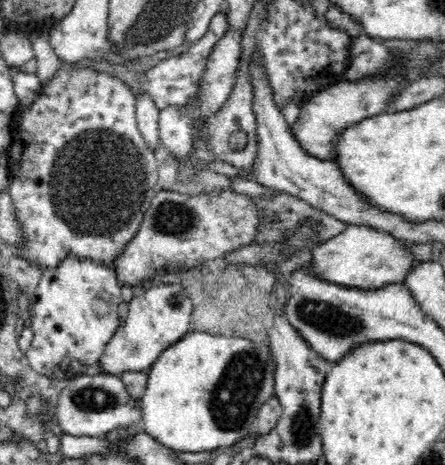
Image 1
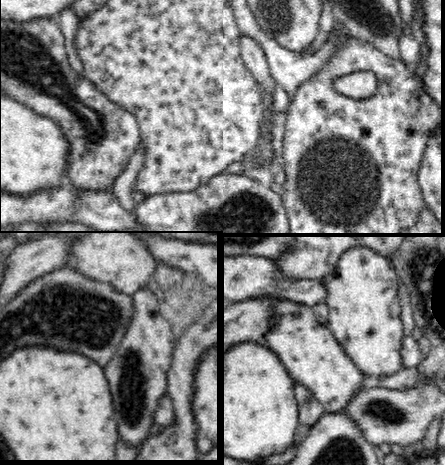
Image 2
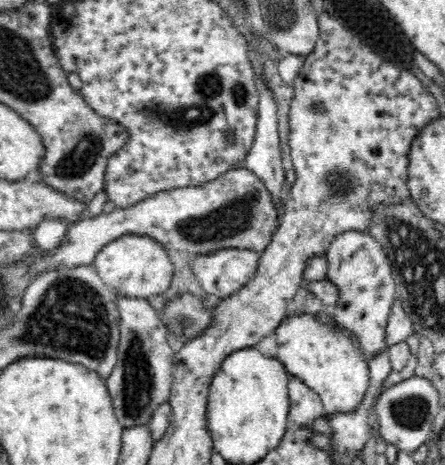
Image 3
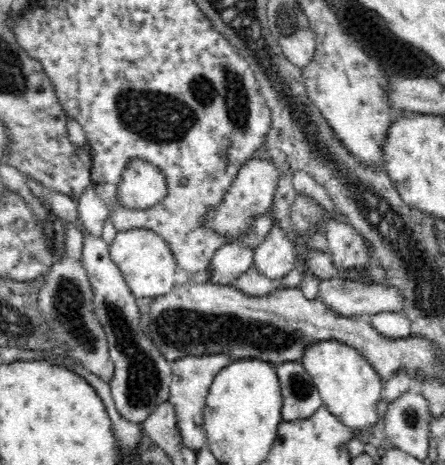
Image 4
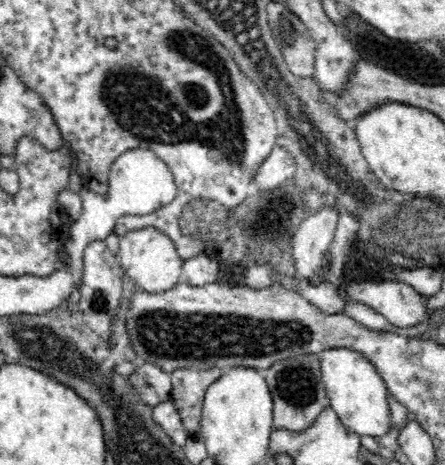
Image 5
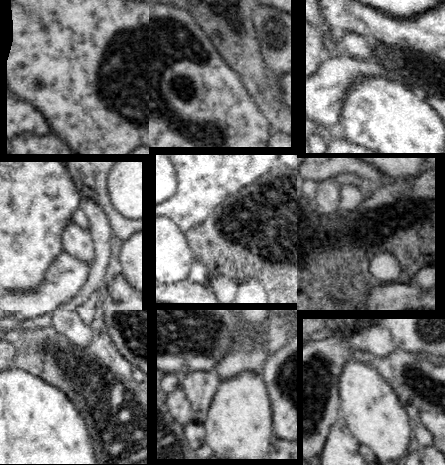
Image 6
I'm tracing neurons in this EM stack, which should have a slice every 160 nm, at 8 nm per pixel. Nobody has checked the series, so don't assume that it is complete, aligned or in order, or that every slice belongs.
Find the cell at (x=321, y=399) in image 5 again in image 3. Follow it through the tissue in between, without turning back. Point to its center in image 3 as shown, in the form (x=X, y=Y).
(x=305, y=406)

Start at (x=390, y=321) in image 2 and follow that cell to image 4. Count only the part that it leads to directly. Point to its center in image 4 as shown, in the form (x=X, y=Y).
(x=345, y=244)

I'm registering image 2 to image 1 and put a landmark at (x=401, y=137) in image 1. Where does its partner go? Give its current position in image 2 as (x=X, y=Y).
(x=44, y=135)

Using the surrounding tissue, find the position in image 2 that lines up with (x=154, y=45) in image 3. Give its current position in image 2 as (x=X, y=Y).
(x=155, y=43)

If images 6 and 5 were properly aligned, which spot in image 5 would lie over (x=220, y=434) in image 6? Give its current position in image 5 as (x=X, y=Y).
(x=212, y=441)

